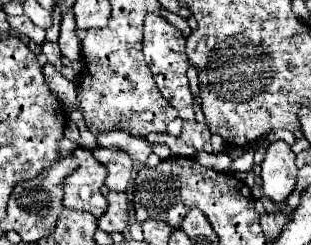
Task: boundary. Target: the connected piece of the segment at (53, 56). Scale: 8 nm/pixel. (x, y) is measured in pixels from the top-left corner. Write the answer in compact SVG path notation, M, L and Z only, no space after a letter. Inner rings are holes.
M47 41L47 43L41 47L41 51L43 51L43 55L47 57L47 61L49 61L57 71L61 71L63 63L61 63L61 55L59 55L59 45L53 43L53 41Z

